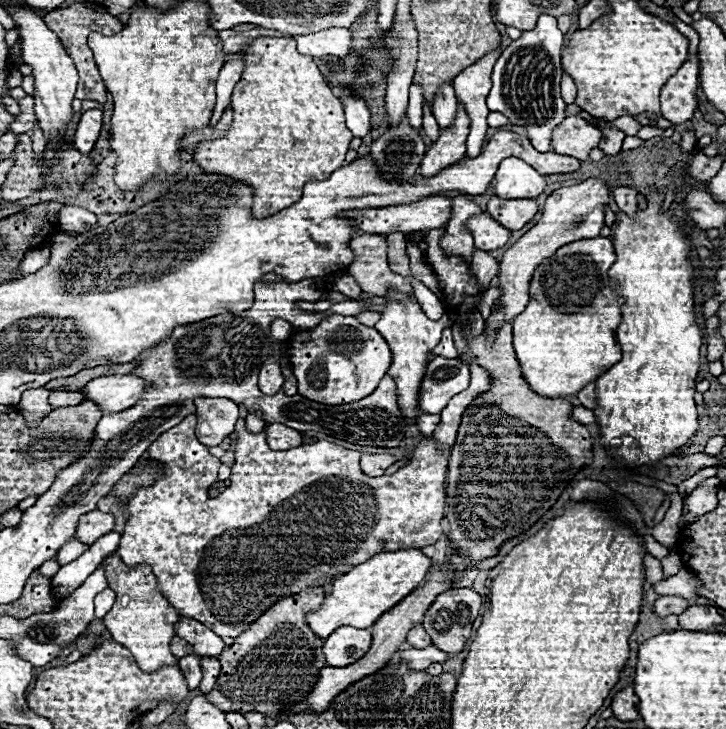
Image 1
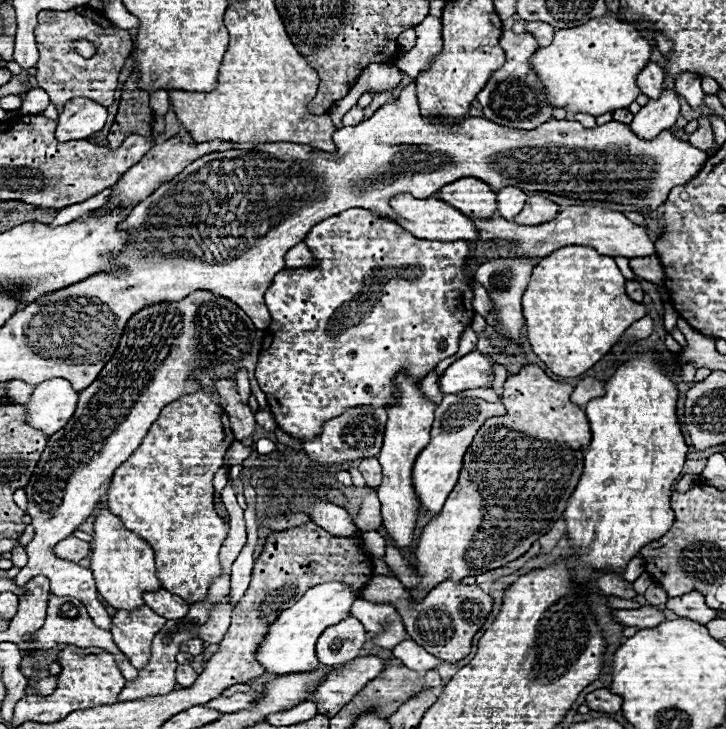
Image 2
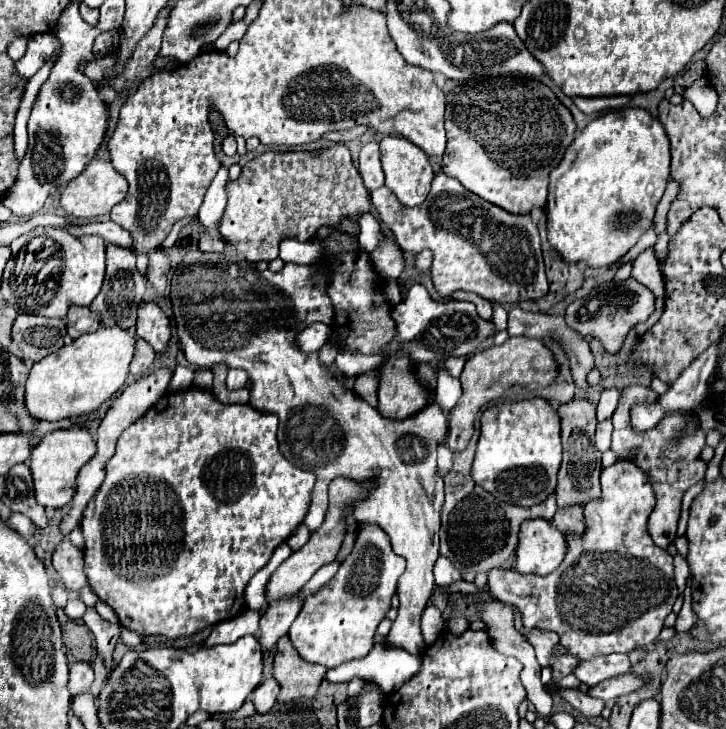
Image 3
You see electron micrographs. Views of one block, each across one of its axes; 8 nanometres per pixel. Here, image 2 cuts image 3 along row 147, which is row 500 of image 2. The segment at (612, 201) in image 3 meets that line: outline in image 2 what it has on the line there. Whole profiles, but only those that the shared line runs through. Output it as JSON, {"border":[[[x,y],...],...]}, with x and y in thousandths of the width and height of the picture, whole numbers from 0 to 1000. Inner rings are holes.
{"border":[[[887,480],[851,502],[832,535],[832,543],[813,549],[804,560],[815,590],[815,606],[804,615],[804,647],[782,686],[777,713],[782,716],[780,727],[788,738],[785,746],[793,754],[788,765],[824,782],[860,782],[884,746],[906,741],[912,730],[923,727],[923,719],[928,716],[928,702],[923,697],[926,664],[942,642],[948,612],[931,571],[934,532],[912,510],[898,480]]]}

